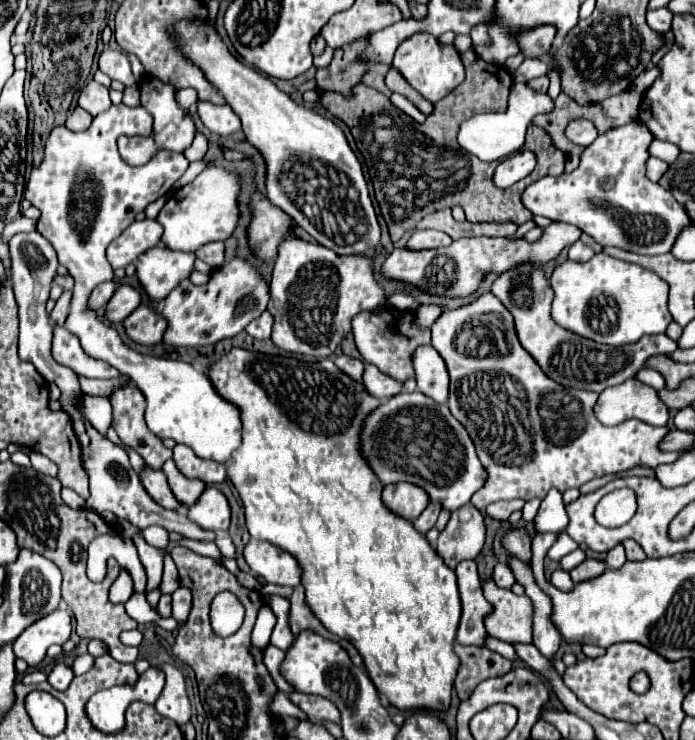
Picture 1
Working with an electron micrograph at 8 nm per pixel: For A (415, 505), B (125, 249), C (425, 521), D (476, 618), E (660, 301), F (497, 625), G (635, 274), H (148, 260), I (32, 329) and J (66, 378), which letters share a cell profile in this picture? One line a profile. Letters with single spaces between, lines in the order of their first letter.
A
B
C
D
E G
F
H
I J

